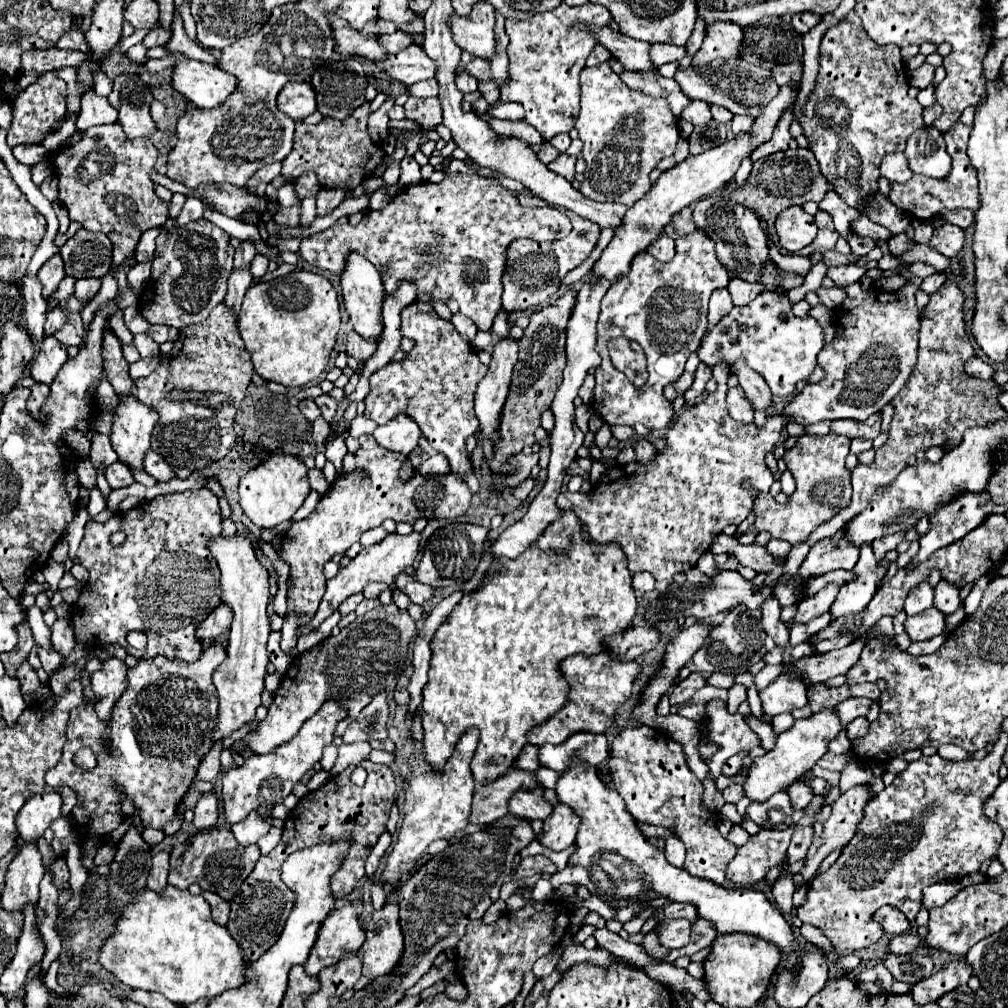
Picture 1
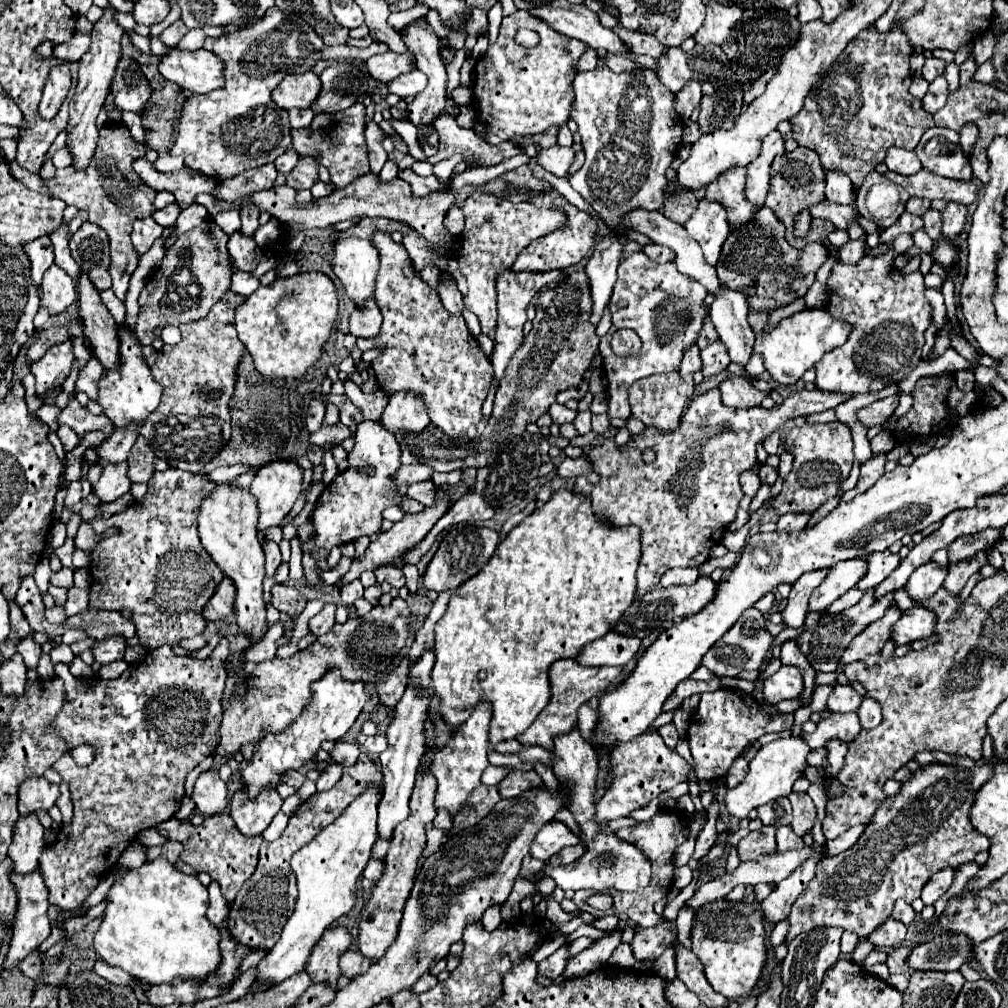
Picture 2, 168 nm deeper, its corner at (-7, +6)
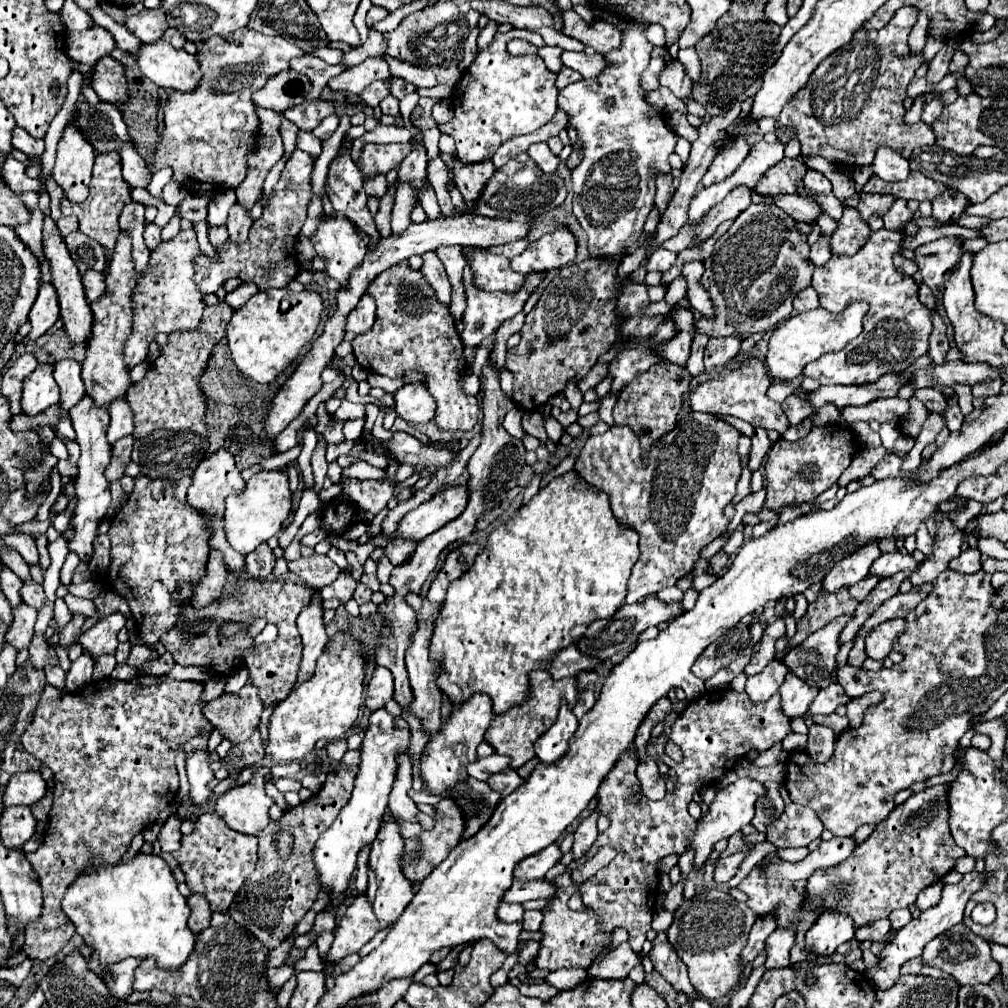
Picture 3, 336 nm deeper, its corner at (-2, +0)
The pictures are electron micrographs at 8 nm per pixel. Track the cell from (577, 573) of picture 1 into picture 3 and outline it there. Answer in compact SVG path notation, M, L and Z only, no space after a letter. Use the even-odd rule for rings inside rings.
M567 472L567 474L559 476L559 478L555 478L553 482L549 482L543 490L539 490L533 496L533 500L529 504L525 504L521 510L517 510L505 524L501 524L487 538L485 548L475 558L475 564L461 578L457 578L457 580L453 580L449 584L447 598L443 602L439 618L435 620L433 638L431 638L431 656L433 656L433 662L439 668L437 670L437 680L435 680L435 684L439 686L439 690L451 700L453 706L463 704L475 692L487 694L493 700L493 712L495 712L495 716L499 716L501 712L509 710L515 704L523 704L525 700L529 700L529 672L531 670L547 670L549 664L553 662L553 654L557 654L563 648L575 644L585 634L585 628L593 620L609 618L609 616L613 616L617 612L617 608L623 606L629 572L631 572L631 568L633 568L633 564L637 562L637 556L639 556L639 544L637 542L639 542L637 532L633 528L627 528L627 526L623 526L621 522L615 520L615 516L611 512L609 496L605 492L589 486L575 472Z

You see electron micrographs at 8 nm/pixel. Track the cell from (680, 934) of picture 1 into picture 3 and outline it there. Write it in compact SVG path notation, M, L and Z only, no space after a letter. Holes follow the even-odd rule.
M629 942L619 944L615 950L611 950L599 964L591 964L587 968L591 978L627 978L627 974L631 972L631 968L635 968L637 964L643 962L643 954L641 952L633 952L633 948L629 946Z

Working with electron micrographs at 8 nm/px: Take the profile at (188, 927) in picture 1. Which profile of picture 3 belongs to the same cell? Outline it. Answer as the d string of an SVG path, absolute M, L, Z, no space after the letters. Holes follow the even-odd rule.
M137 854L125 864L119 862L115 866L97 866L95 870L83 872L63 896L63 912L75 924L83 942L99 956L99 964L103 968L125 958L155 958L157 968L177 970L181 964L185 964L185 960L189 960L189 952L195 948L197 934L189 932L187 898L179 892L169 864L155 854Z

